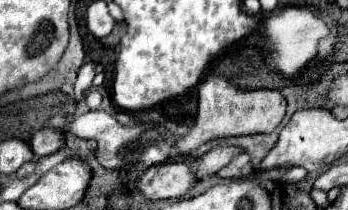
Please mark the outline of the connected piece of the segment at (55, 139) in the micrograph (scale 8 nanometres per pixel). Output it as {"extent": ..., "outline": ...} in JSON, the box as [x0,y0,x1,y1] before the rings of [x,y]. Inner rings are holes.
{"extent":[31,129,65,157],"outline":[[[39,129],[31,137],[31,151],[35,157],[47,157],[55,151],[59,151],[65,145],[65,135],[63,131],[49,131],[49,129]]]}

